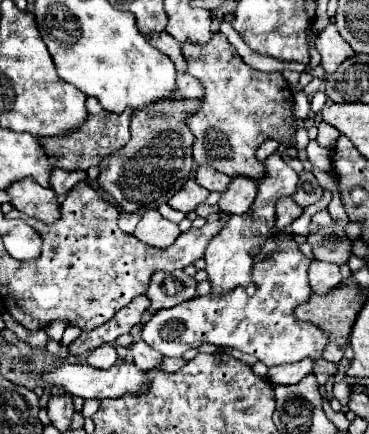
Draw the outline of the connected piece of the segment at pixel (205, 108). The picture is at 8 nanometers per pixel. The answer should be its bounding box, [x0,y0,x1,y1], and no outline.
[182,32,304,180]

